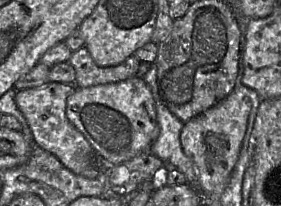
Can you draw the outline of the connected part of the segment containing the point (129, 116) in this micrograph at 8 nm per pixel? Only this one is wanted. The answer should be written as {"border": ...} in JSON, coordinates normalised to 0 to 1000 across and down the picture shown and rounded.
{"border":[[[509,379],[270,422],[238,476],[235,563],[331,728],[388,796],[416,801],[530,723],[569,646],[541,447]]]}

